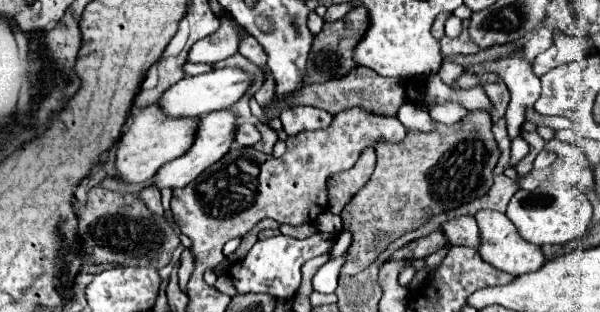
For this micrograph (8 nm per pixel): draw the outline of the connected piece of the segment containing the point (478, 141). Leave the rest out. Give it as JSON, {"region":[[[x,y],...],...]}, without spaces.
{"region":[[[472,110],[468,112],[460,122],[446,126],[434,122],[432,132],[418,132],[408,130],[402,142],[390,144],[390,142],[378,142],[376,146],[378,164],[366,186],[350,200],[350,204],[344,208],[342,222],[350,224],[350,230],[354,234],[354,240],[350,244],[350,256],[346,264],[342,266],[342,274],[358,274],[364,270],[374,258],[400,234],[418,228],[426,218],[432,218],[440,212],[452,210],[460,204],[466,204],[474,198],[484,196],[492,186],[492,170],[498,162],[498,146],[492,136],[492,118],[486,110]]]}

